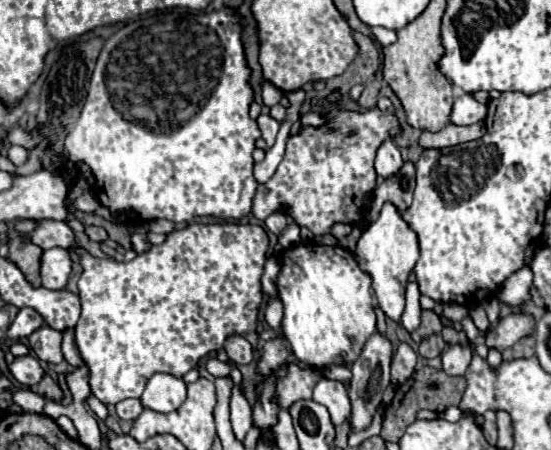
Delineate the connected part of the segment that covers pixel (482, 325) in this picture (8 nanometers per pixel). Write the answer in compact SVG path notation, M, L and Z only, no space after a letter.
M477 307L473 309L470 312L470 316L473 322L475 323L475 325L477 326L477 328L479 328L483 332L488 331L490 324L489 324L486 312L484 311L483 308Z

